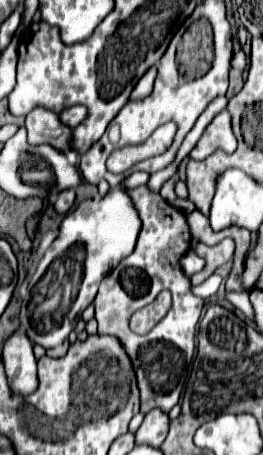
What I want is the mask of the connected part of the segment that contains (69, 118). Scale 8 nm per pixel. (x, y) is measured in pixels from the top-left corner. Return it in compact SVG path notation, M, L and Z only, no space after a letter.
M74 105L60 113L60 121L66 123L68 127L78 127L86 117L88 117L88 109L84 105Z

